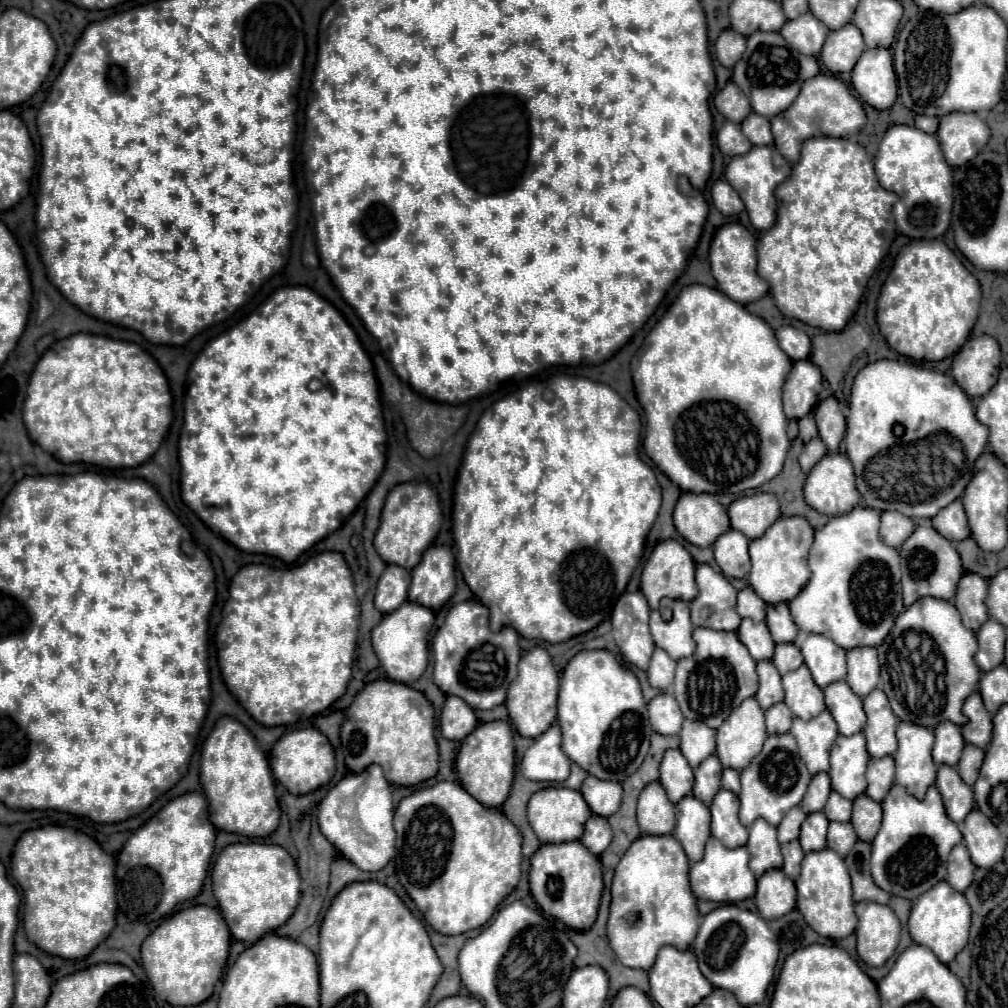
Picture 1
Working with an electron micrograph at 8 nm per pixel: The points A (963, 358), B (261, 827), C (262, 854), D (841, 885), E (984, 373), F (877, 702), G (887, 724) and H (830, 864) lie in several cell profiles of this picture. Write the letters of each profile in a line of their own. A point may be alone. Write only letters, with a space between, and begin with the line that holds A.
A E
B
C
D H
F G

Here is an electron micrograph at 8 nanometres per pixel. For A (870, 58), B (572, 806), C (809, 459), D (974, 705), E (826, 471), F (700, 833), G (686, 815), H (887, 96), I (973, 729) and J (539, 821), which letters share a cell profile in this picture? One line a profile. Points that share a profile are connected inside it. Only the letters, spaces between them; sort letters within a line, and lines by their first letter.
A H
B J
C
D I
E
F G

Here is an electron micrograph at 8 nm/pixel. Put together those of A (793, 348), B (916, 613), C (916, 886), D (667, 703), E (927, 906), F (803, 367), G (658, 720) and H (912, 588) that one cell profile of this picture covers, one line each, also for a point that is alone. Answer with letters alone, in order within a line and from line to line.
A
B
C
D G
E
F
H

